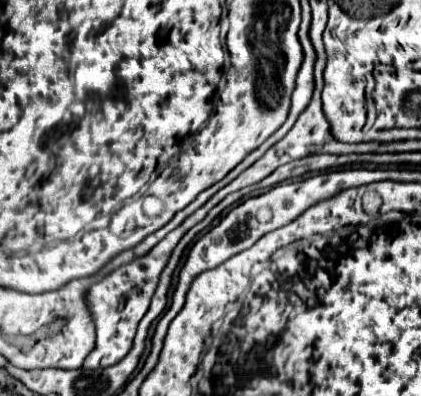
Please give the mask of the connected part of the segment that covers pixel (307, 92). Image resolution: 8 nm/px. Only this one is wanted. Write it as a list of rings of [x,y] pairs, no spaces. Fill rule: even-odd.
[[[301,3],[299,41],[301,41],[301,47],[303,47],[303,65],[301,65],[299,75],[297,75],[297,85],[295,85],[293,99],[291,99],[291,111],[289,111],[287,121],[281,125],[281,129],[277,129],[259,149],[255,149],[255,151],[251,153],[251,163],[255,163],[259,157],[263,157],[265,151],[267,151],[275,141],[279,141],[281,137],[287,135],[287,131],[295,125],[297,117],[305,111],[305,107],[307,107],[309,101],[311,101],[311,93],[313,93],[313,61],[315,61],[315,51],[313,51],[313,45],[311,45],[311,41],[309,41],[309,25],[311,25],[311,9],[309,9],[309,5]]]

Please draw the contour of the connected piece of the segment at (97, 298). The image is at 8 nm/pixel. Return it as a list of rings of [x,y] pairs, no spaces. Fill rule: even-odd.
[[[169,233],[161,243],[157,243],[147,255],[133,259],[127,265],[121,265],[119,269],[111,271],[105,279],[91,285],[85,293],[85,303],[89,305],[89,311],[95,321],[97,331],[97,345],[85,359],[85,369],[105,369],[115,363],[119,363],[133,347],[133,337],[137,331],[139,321],[149,309],[149,301],[155,293],[155,287],[159,283],[159,275],[165,269],[179,237],[175,233]]]

